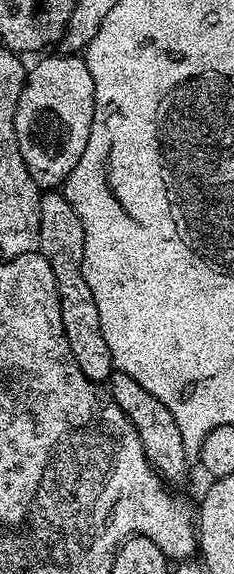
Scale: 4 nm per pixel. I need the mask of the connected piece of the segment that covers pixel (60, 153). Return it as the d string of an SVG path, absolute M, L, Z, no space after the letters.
M78 53L47 54L33 68L29 68L26 84L22 86L20 101L16 105L16 141L20 145L20 157L28 165L32 181L40 189L58 189L65 184L66 178L76 169L84 145L88 145L88 133L92 129L94 116L94 82L88 73L85 58Z

